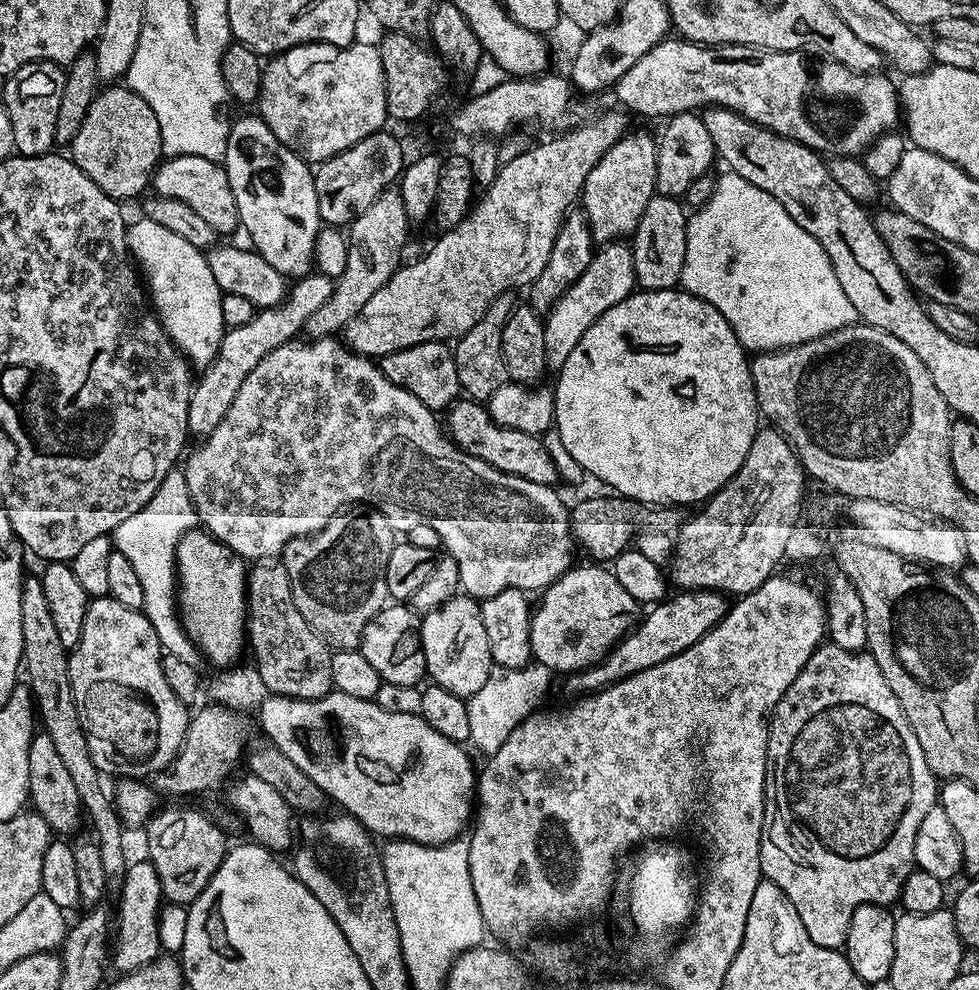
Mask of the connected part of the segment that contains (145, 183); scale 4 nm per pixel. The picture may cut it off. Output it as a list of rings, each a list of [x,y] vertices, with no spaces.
[[[108,86],[105,90],[97,91],[94,102],[90,102],[90,110],[86,110],[86,118],[82,118],[82,127],[78,129],[78,134],[74,134],[70,145],[70,158],[78,166],[78,170],[85,172],[94,182],[94,186],[98,186],[98,190],[102,190],[110,199],[117,202],[125,202],[124,200],[132,200],[135,196],[143,197],[144,191],[149,191],[152,183],[153,175],[161,163],[164,147],[162,146],[162,130],[158,130],[158,117],[154,115],[154,110],[150,110],[150,105],[146,103],[138,94],[134,94],[132,89],[127,86]]]

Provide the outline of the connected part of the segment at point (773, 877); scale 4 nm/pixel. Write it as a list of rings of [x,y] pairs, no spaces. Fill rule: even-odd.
[[[831,642],[821,643],[814,654],[802,666],[798,678],[782,694],[776,711],[773,712],[768,726],[768,765],[766,766],[766,786],[764,787],[764,825],[762,826],[762,850],[760,851],[760,870],[763,879],[774,882],[786,898],[798,910],[798,918],[802,918],[802,926],[806,926],[806,934],[810,934],[818,946],[843,949],[844,939],[850,926],[850,918],[854,910],[863,904],[882,904],[892,906],[900,899],[900,891],[906,878],[916,868],[914,858],[914,838],[918,838],[918,826],[922,826],[922,818],[930,814],[930,810],[938,804],[938,778],[926,766],[926,754],[922,754],[922,746],[918,746],[918,738],[882,670],[878,670],[878,662],[867,651],[851,652],[842,650]]]

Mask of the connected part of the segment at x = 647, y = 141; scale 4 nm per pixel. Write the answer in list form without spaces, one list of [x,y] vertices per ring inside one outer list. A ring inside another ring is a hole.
[[[629,131],[590,170],[584,180],[582,211],[588,220],[593,241],[603,246],[623,241],[635,232],[646,202],[657,195],[656,190],[656,150],[658,144],[644,132]]]

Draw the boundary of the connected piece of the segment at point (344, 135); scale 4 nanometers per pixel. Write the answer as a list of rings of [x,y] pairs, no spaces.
[[[363,42],[354,43],[349,48],[335,48],[329,44],[317,43],[299,44],[298,46],[288,48],[284,52],[271,57],[271,59],[264,64],[264,77],[262,78],[260,98],[258,101],[258,115],[260,119],[266,122],[266,126],[270,126],[270,130],[274,134],[274,138],[278,138],[278,142],[282,142],[291,152],[296,152],[301,158],[311,162],[313,165],[334,158],[334,154],[342,154],[342,150],[346,150],[350,146],[362,142],[362,138],[381,131],[381,129],[385,127],[384,120],[387,121],[389,119],[388,107],[386,106],[384,71],[382,70],[382,58],[380,57],[379,47],[377,47],[375,43],[363,44]]]

